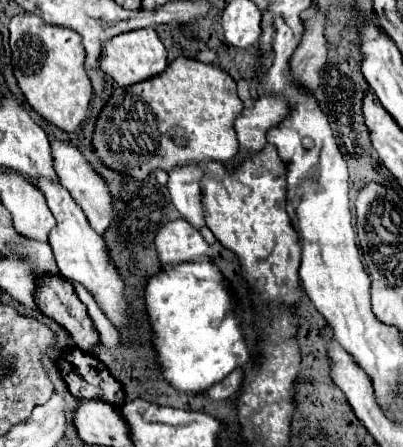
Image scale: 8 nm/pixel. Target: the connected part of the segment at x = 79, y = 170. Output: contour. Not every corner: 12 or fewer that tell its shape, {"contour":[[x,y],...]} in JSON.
{"contour":[[52,140],[62,186],[104,234],[114,220],[106,180],[78,148]]}

